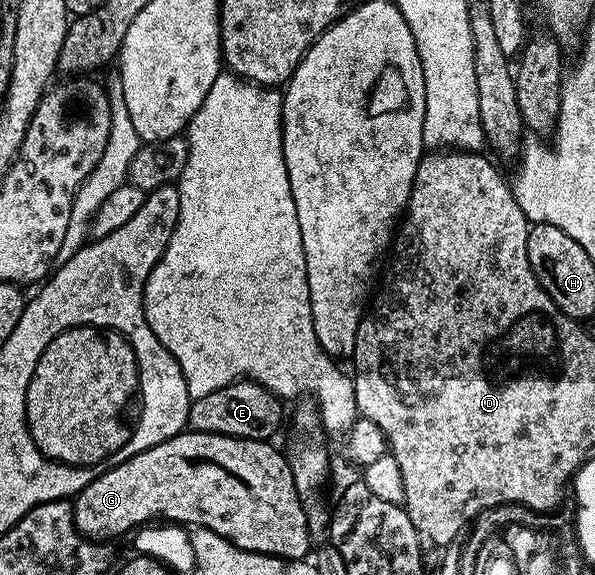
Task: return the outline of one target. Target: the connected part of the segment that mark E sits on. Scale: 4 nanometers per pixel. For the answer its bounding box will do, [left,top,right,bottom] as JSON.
[187,381,282,440]

